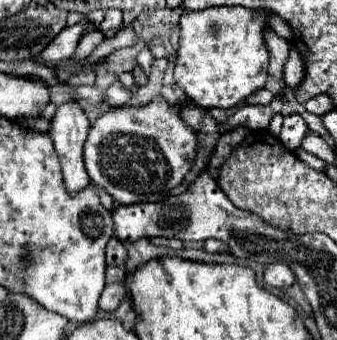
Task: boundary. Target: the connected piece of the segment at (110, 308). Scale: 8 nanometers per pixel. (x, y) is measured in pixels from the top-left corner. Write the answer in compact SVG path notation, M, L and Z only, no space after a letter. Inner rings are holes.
M110 238L106 246L106 286L100 296L100 308L106 312L114 312L128 292L126 258L128 252L122 246L122 242L118 238Z

